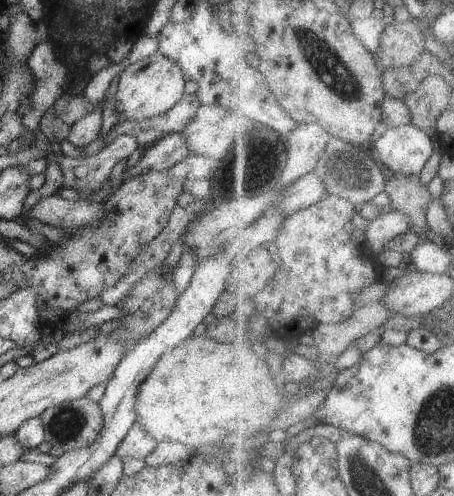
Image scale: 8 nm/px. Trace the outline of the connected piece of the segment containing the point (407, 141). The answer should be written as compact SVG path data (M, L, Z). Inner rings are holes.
M414 124L388 129L374 145L395 175L420 176L434 156L434 136Z

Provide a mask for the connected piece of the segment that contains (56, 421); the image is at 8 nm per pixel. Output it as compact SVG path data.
M86 396L47 408L40 418L44 425L44 440L65 451L90 446L103 425L99 403Z

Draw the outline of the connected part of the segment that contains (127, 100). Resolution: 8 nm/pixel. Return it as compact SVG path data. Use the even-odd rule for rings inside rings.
M154 53L136 63L130 64L120 74L117 100L117 112L120 114L119 122L141 121L156 115L168 112L182 97L185 96L184 84L187 78L183 70L171 61L168 57L160 53Z

